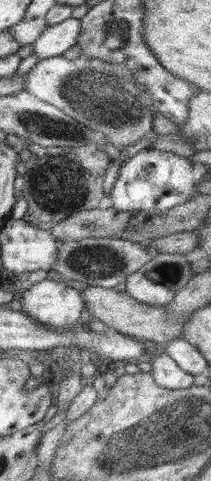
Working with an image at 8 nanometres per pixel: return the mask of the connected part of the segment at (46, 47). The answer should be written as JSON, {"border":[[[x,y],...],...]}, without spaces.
{"border":[[[67,18],[62,23],[46,27],[32,42],[32,54],[36,58],[45,59],[62,56],[67,48],[76,44],[80,22],[75,18]]]}

